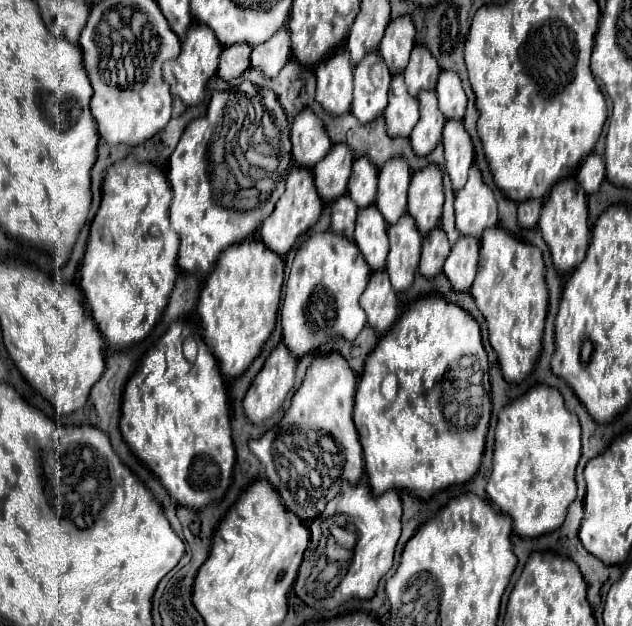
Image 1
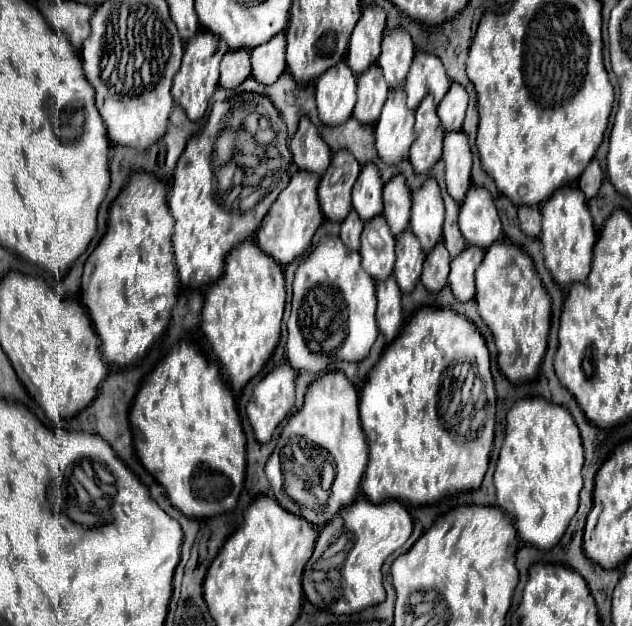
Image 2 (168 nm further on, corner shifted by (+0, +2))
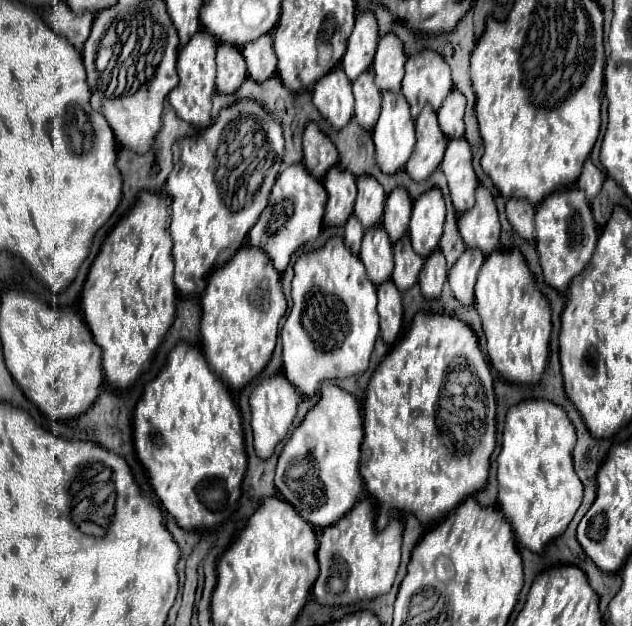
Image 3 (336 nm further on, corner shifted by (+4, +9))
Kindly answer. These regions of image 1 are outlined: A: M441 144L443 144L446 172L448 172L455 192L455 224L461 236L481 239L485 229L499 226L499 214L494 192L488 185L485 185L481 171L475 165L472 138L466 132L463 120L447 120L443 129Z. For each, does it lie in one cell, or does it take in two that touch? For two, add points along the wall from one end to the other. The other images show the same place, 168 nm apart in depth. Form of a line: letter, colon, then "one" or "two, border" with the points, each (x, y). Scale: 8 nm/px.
A: two, border (474, 164), (468, 170), (463, 187), (455, 192)

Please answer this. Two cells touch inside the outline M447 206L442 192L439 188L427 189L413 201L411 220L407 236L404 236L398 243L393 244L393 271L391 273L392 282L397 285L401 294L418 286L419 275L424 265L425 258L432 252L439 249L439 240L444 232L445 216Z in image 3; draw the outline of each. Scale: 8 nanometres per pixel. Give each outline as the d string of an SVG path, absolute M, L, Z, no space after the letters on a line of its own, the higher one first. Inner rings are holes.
M439 188L427 189L413 201L409 229L414 251L422 258L428 258L439 249L439 240L444 232L447 206Z
M409 235L393 244L392 282L401 294L418 286L419 275L425 259L419 256L412 246Z

